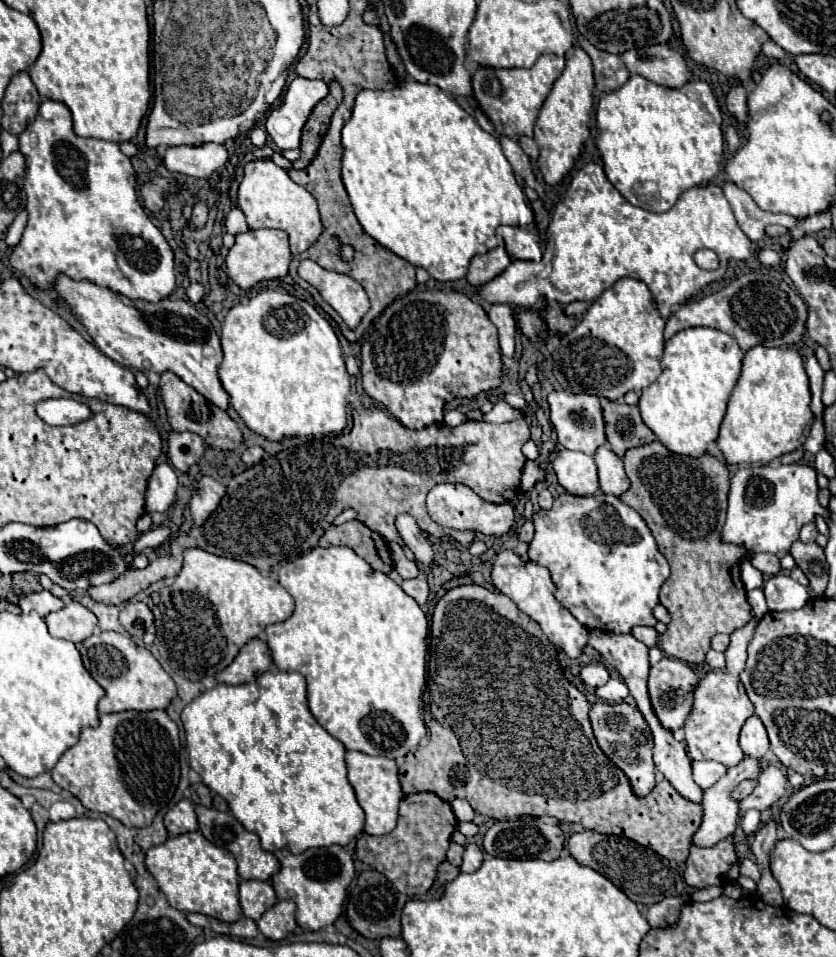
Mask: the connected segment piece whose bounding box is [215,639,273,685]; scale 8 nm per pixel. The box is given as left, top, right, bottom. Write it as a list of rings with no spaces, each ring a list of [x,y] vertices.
[[[251,639],[233,659],[233,663],[215,675],[215,679],[227,685],[251,683],[259,675],[263,675],[271,667],[271,663],[273,661],[267,643],[263,639]]]

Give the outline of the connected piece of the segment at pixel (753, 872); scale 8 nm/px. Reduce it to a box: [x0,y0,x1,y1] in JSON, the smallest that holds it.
[739,859,761,883]

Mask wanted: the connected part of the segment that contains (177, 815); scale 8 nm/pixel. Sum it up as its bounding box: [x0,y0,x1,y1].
[165,799,199,837]

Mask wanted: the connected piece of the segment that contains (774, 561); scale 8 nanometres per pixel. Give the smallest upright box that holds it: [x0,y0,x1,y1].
[749,555,781,575]

